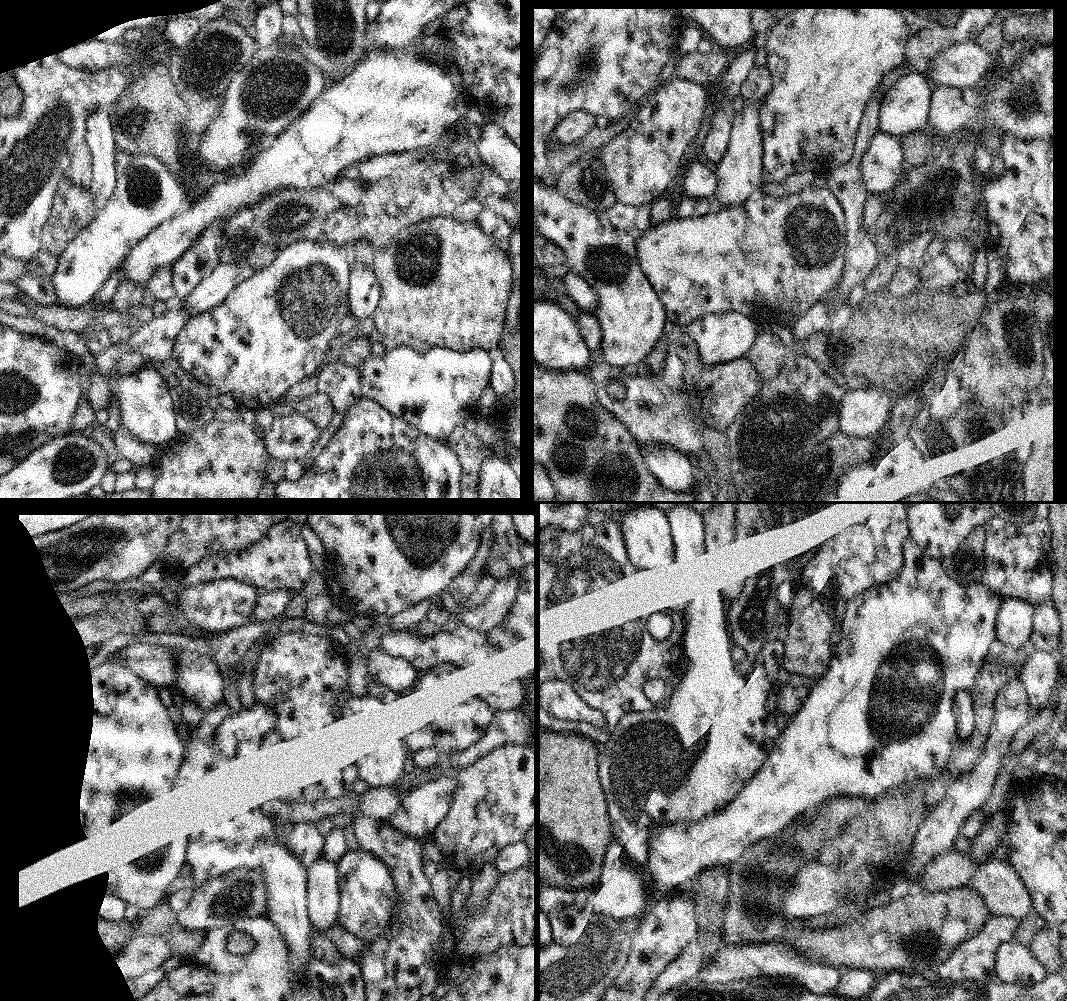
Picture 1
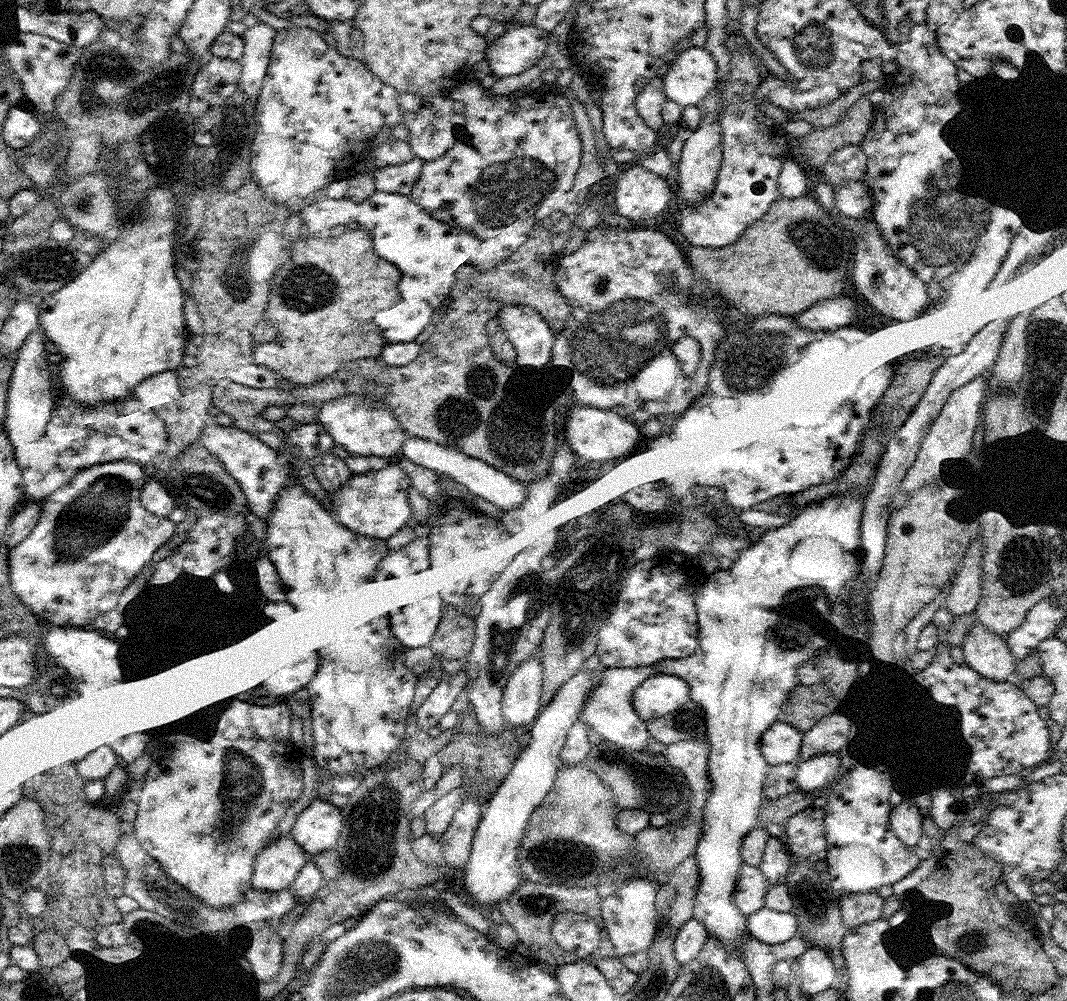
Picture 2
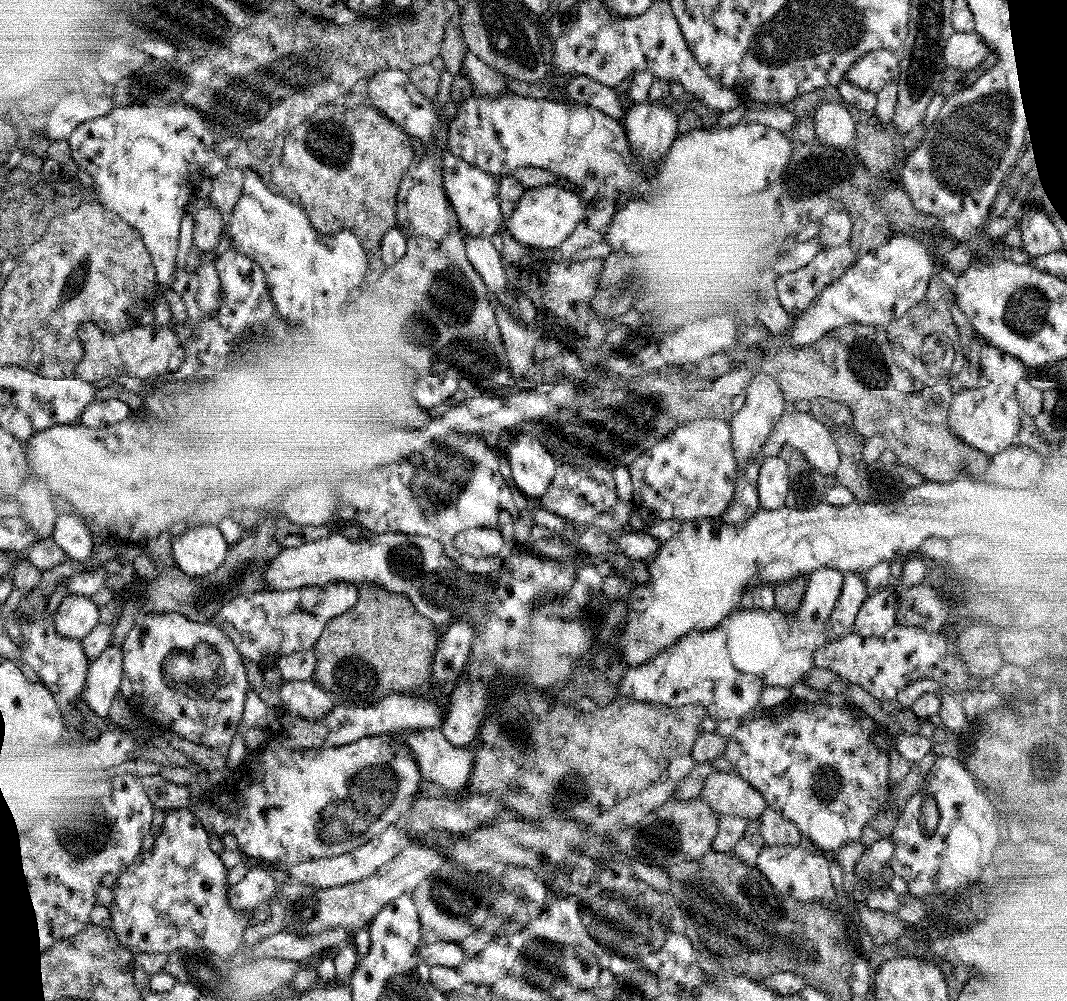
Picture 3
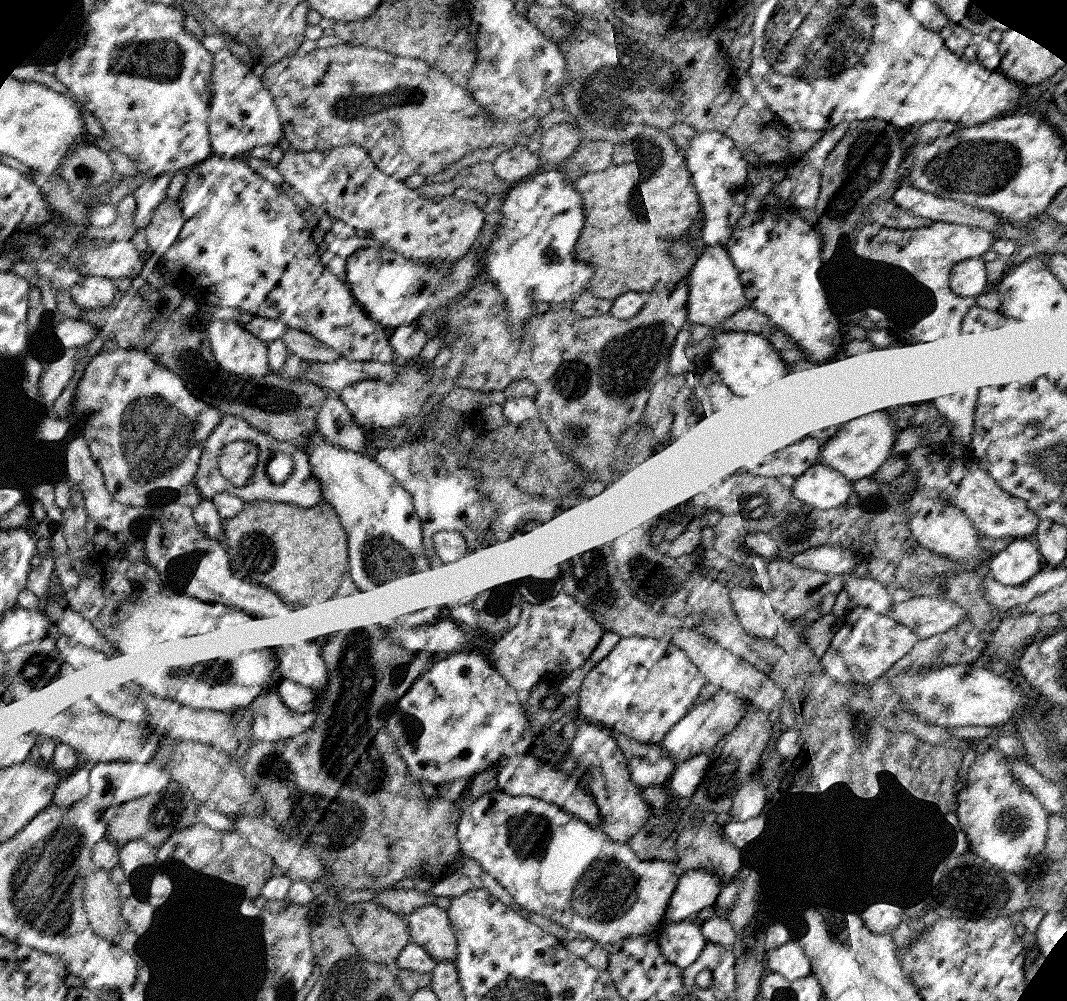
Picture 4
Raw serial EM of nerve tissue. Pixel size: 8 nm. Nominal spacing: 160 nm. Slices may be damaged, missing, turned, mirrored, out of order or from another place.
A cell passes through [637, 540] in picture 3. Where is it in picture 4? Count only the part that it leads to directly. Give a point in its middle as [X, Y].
[625, 810]

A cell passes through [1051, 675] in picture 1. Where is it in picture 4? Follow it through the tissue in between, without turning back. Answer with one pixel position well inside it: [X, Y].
[682, 942]

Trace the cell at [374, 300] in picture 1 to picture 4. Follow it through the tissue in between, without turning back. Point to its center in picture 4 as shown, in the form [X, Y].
[530, 258]

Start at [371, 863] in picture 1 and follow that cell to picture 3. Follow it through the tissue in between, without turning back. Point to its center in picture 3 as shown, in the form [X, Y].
[189, 677]

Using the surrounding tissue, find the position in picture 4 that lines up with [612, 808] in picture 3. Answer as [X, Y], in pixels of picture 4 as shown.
[349, 865]

